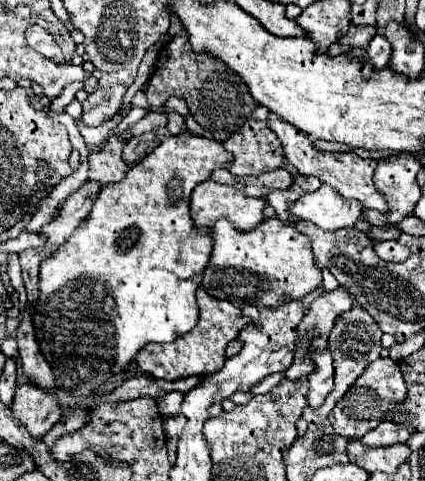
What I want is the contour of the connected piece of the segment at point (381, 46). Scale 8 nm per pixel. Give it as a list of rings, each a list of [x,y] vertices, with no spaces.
[[[375,35],[373,41],[367,47],[367,55],[371,59],[371,65],[375,71],[381,71],[387,65],[387,59],[391,57],[391,45],[383,35]]]

